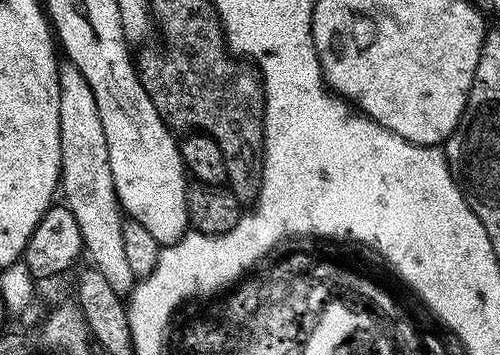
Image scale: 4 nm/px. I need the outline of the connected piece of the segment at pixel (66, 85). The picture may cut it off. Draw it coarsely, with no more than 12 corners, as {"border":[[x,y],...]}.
{"border":[[59,64],[59,194],[121,297],[126,216],[90,81]]}

